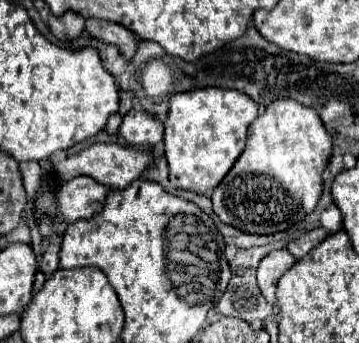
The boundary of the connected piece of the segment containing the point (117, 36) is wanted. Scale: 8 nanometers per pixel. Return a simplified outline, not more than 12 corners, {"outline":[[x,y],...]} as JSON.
{"outline":[[86,19],[86,31],[116,45],[126,59],[134,55],[136,39],[126,27]]}

